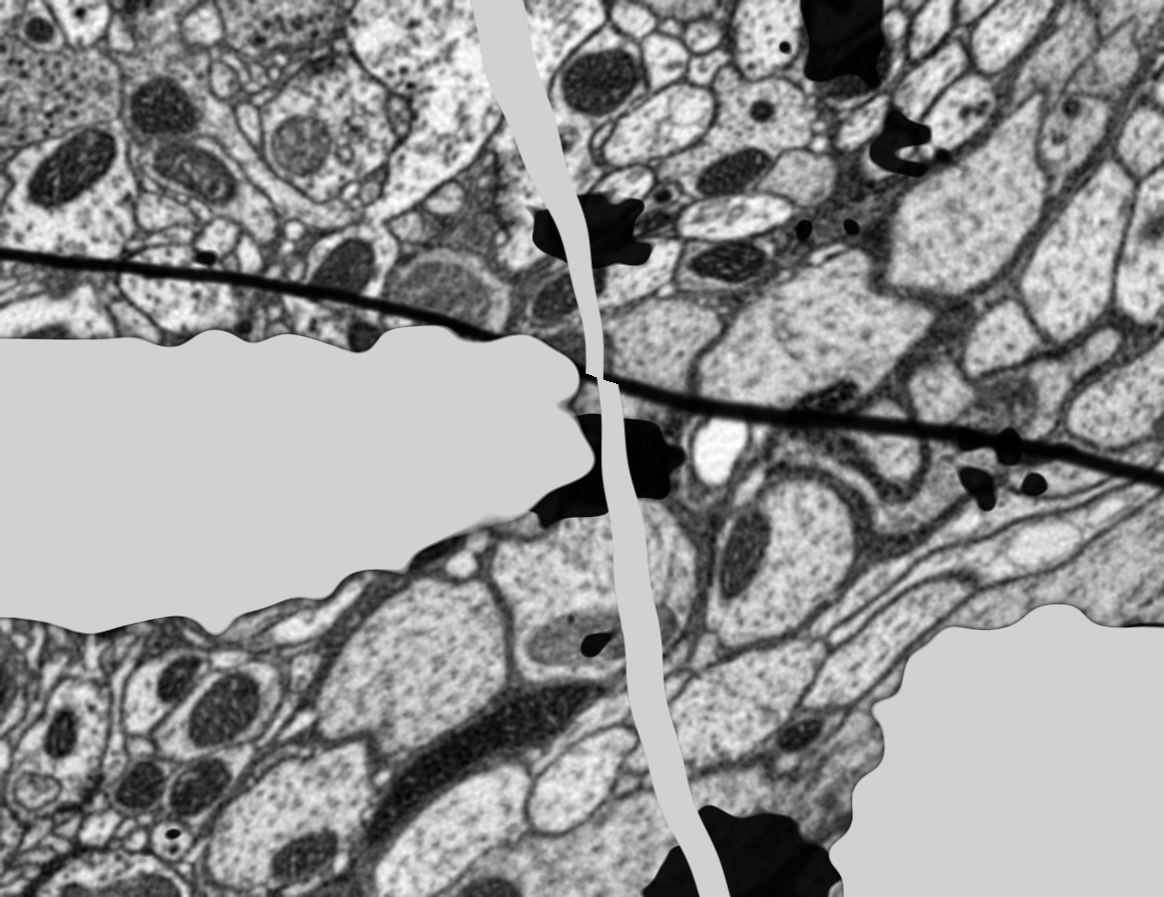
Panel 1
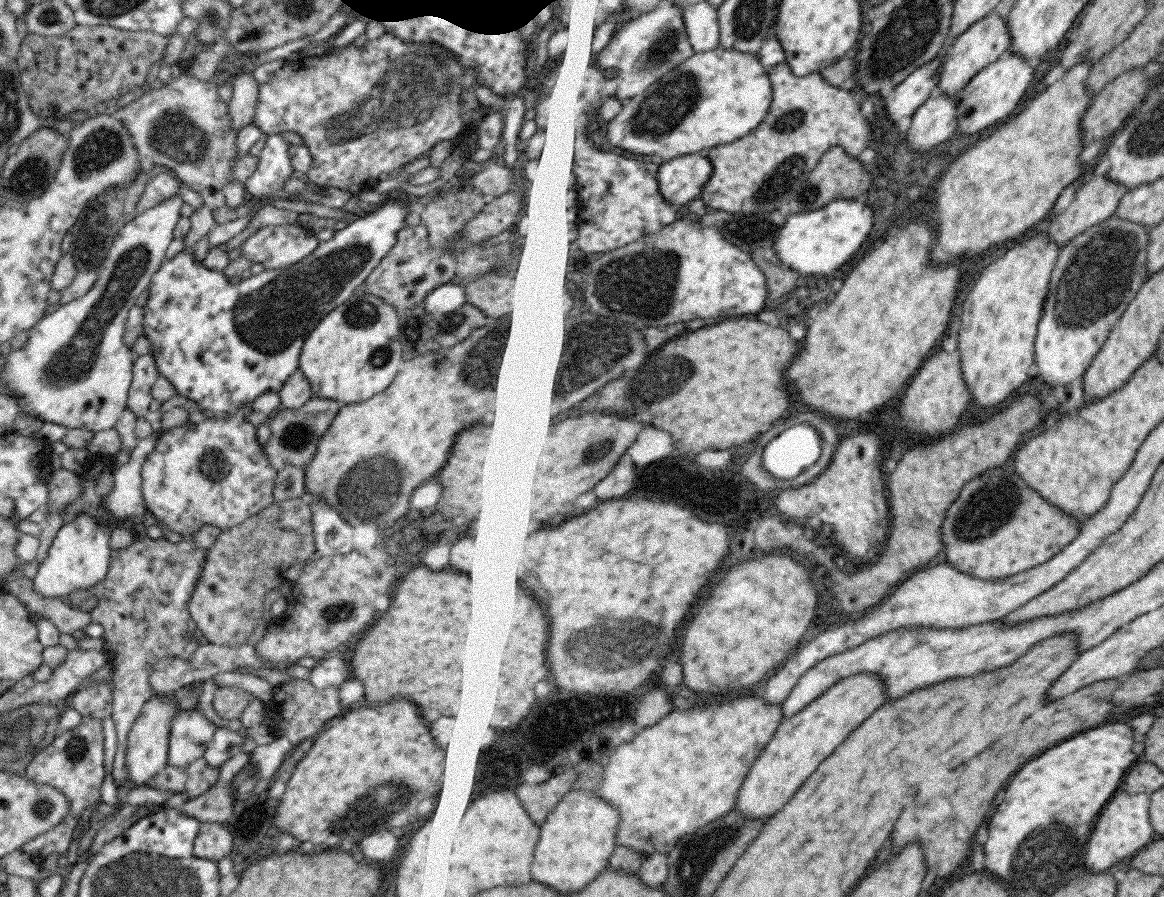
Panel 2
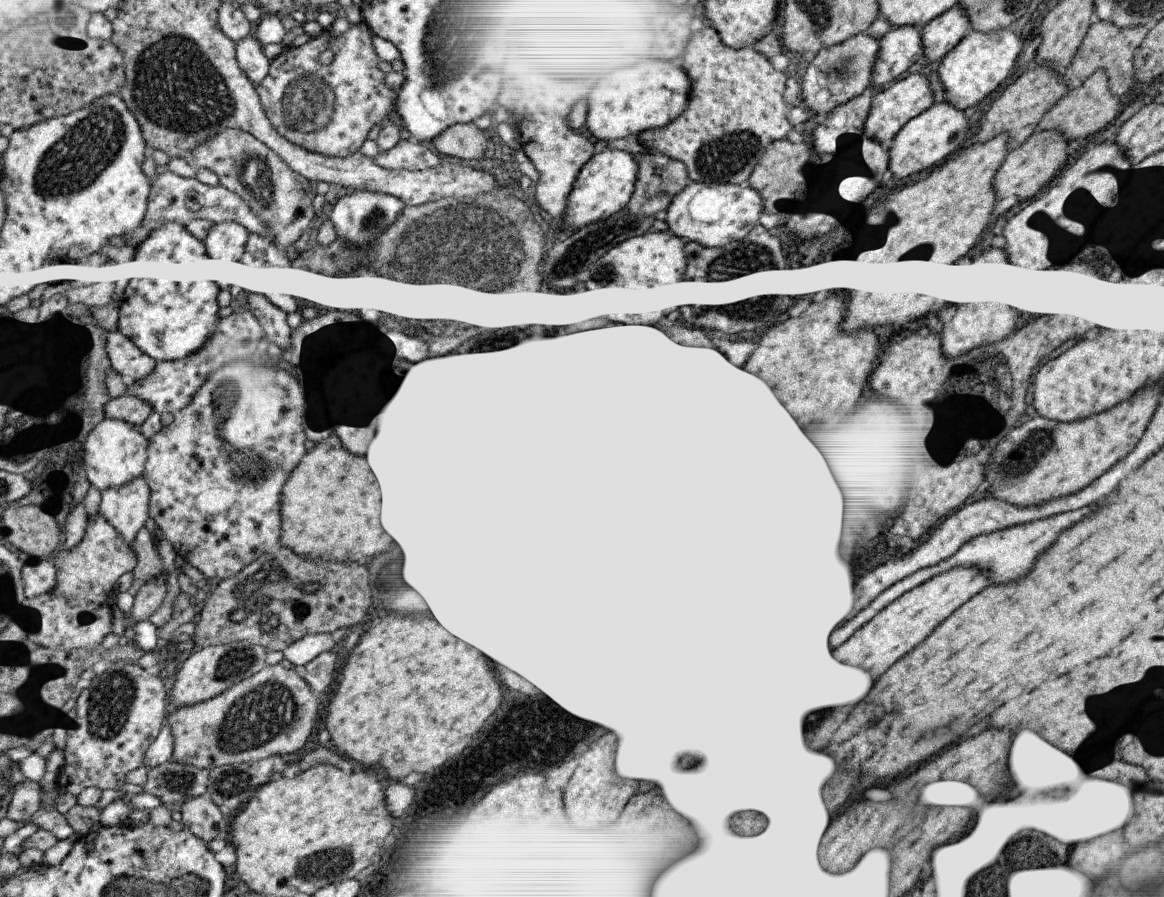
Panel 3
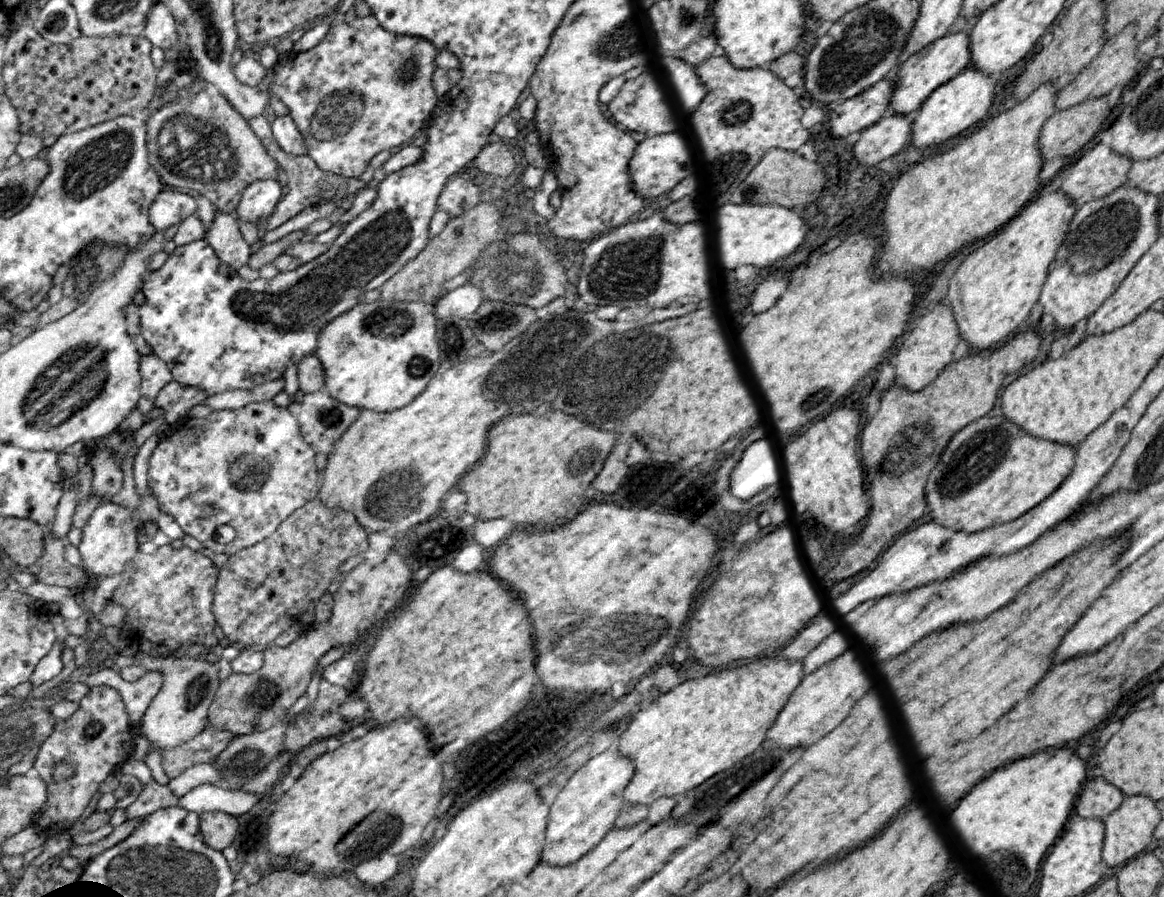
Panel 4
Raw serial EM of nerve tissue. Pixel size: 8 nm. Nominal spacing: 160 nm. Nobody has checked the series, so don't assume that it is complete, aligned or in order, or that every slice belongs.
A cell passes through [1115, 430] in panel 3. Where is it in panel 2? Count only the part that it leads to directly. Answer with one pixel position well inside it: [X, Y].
[1005, 525]

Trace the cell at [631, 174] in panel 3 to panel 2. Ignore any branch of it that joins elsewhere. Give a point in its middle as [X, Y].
[681, 179]

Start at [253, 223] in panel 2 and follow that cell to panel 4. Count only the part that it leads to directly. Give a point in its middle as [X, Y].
[306, 184]

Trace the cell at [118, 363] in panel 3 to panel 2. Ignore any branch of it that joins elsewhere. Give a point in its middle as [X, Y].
[145, 370]

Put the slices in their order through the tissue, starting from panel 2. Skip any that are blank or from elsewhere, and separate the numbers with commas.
2, 4, 1, 3

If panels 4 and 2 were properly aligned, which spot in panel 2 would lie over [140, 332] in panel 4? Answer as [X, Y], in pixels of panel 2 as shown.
[130, 328]

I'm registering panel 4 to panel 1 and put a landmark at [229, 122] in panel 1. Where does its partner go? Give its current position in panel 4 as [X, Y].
[250, 104]

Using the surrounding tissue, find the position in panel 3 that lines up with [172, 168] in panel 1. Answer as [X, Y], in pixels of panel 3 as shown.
[187, 147]

